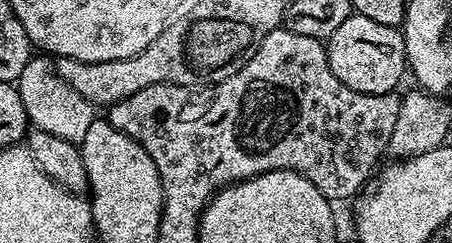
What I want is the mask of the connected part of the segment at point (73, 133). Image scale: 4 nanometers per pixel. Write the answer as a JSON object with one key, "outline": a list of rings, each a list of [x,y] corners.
{"outline":[[[32,57],[25,65],[25,69],[21,69],[17,86],[21,105],[25,105],[28,124],[34,130],[53,133],[53,137],[61,137],[61,141],[77,144],[83,142],[85,132],[97,117],[97,108],[89,101],[85,101],[85,97],[81,97],[81,93],[73,89],[73,85],[61,81],[50,58]]]}

